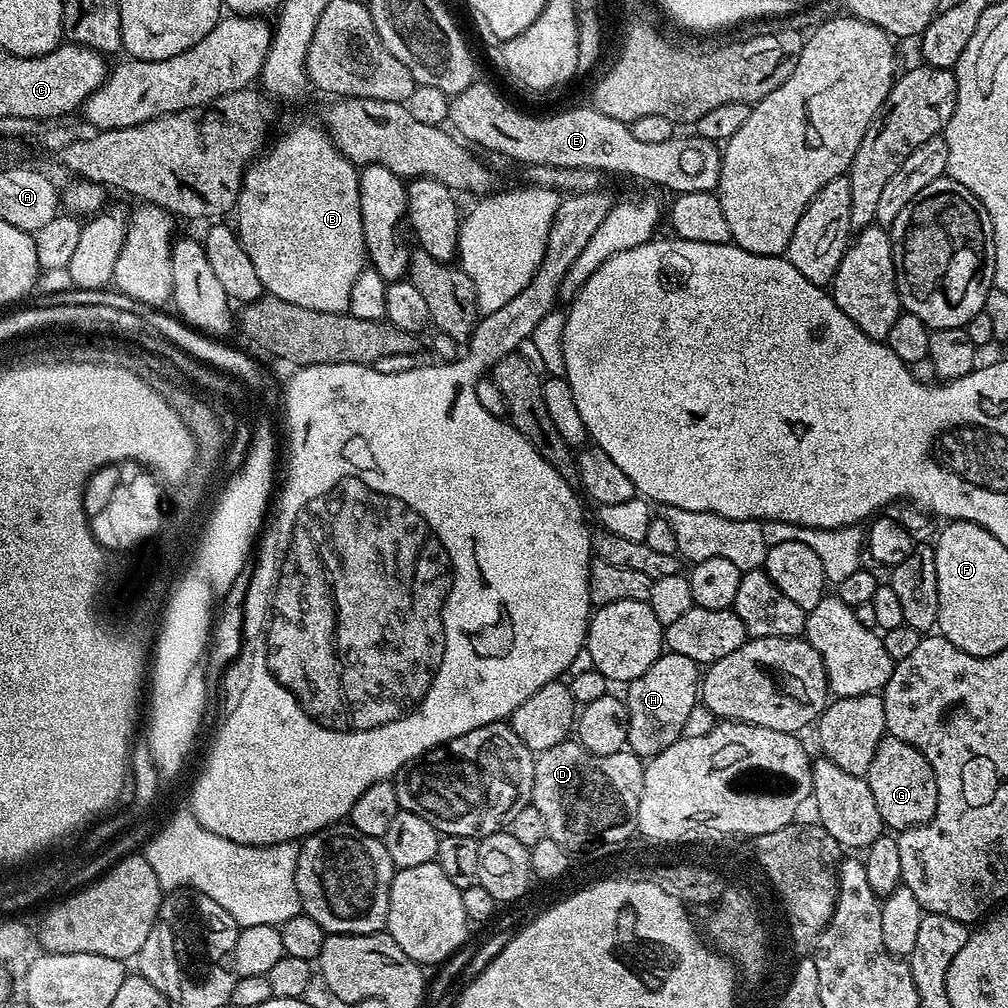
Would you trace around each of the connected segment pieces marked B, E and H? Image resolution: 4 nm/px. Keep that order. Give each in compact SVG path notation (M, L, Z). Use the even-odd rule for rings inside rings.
M319 123L296 124L285 136L278 137L276 145L274 144L275 140L263 155L249 164L248 171L244 173L244 183L240 185L240 193L234 209L236 235L241 246L246 250L250 258L250 266L254 266L254 274L258 274L260 284L267 295L277 296L286 302L294 302L294 306L306 306L310 310L347 312L354 278L358 278L358 274L366 266L366 242L362 234L362 210L360 209L360 173L357 165L352 164L332 145L332 139Z
M473 82L470 86L466 86L466 90L455 93L448 106L448 120L455 135L477 149L489 148L500 156L509 156L510 159L517 160L518 163L524 164L523 166L541 164L567 168L592 168L601 174L625 172L636 180L645 180L648 184L669 188L672 194L716 192L720 187L722 148L721 145L710 142L706 138L695 134L689 136L673 134L666 142L641 142L638 138L634 138L629 125L618 122L618 118L610 118L607 114L598 114L598 110L591 106L568 108L565 112L554 113L553 116L531 116L530 113L507 104L490 85L480 83Z
M665 651L646 674L627 685L628 748L632 753L651 758L684 736L686 718L698 703L701 679L701 665L683 654Z

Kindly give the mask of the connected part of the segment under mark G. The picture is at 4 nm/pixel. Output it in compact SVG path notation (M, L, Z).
M885 735L874 754L874 762L870 762L866 779L870 794L874 794L874 802L878 802L878 814L882 814L889 829L916 828L934 818L934 810L938 806L938 786L934 770L914 746Z

